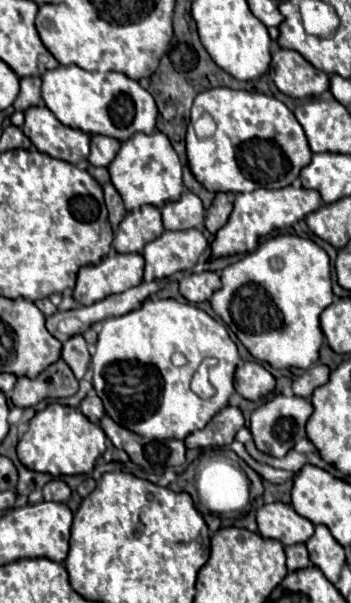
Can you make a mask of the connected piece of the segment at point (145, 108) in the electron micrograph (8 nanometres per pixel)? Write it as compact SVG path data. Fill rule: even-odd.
M58 66L54 70L48 70L42 74L42 98L46 106L52 110L52 114L70 128L80 128L86 134L106 134L112 138L118 138L120 142L128 140L134 132L152 134L156 130L156 104L148 90L144 90L136 80L130 80L128 76L120 72L88 72L80 66Z

